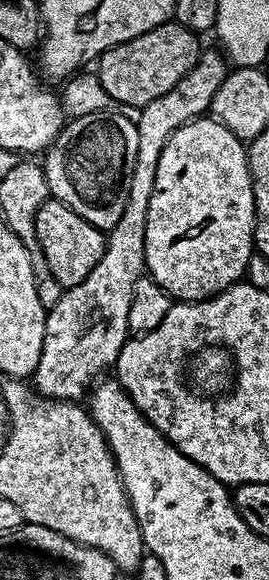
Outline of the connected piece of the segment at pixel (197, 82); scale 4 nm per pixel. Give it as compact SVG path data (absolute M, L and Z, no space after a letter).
M204 50L193 69L189 69L189 73L185 73L169 93L161 93L161 97L141 108L141 121L135 124L139 134L137 157L133 161L125 213L121 213L121 221L117 221L106 236L107 244L101 253L101 261L93 265L89 277L85 277L81 285L66 288L61 301L47 312L41 361L37 361L33 376L34 390L44 399L82 400L82 395L84 398L92 384L104 374L102 371L106 367L107 370L114 368L121 349L127 343L127 318L129 301L133 301L133 285L137 285L147 266L145 221L149 213L149 197L153 197L157 161L161 161L161 149L165 149L169 137L177 133L181 125L210 112L213 97L217 89L221 89L221 81L225 81L229 70L222 50L214 50Z

